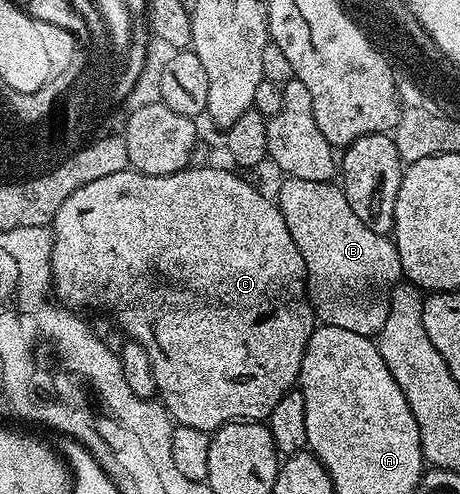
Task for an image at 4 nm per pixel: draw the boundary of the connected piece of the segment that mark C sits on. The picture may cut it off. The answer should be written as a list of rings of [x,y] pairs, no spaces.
[[[187,167],[181,169],[179,173],[172,175],[164,175],[157,177],[156,175],[148,175],[147,173],[135,173],[133,169],[125,169],[116,175],[104,175],[104,179],[96,179],[93,183],[84,183],[84,187],[80,187],[80,191],[72,191],[72,195],[68,195],[68,199],[64,199],[64,203],[60,207],[60,211],[56,211],[52,222],[52,232],[54,242],[52,243],[52,259],[50,260],[50,279],[52,288],[59,301],[63,305],[75,310],[92,309],[90,311],[101,311],[107,314],[111,321],[117,325],[118,329],[125,334],[129,340],[140,343],[144,347],[144,351],[148,351],[148,359],[152,363],[152,375],[156,375],[156,387],[158,388],[157,396],[160,398],[161,404],[165,405],[166,412],[177,424],[184,427],[196,427],[196,431],[204,431],[213,434],[214,430],[221,429],[223,425],[229,425],[232,421],[260,421],[265,422],[272,415],[272,407],[276,407],[276,403],[280,403],[280,399],[284,399],[284,395],[295,388],[298,372],[302,366],[304,359],[304,351],[306,344],[310,338],[311,331],[316,328],[316,318],[312,312],[312,301],[308,296],[308,278],[306,276],[306,264],[300,255],[300,251],[296,247],[296,243],[292,243],[292,235],[288,235],[288,223],[284,223],[284,215],[278,210],[277,204],[273,200],[270,201],[257,189],[254,185],[249,185],[242,177],[230,177],[230,173],[226,169],[194,169],[195,167]]]

